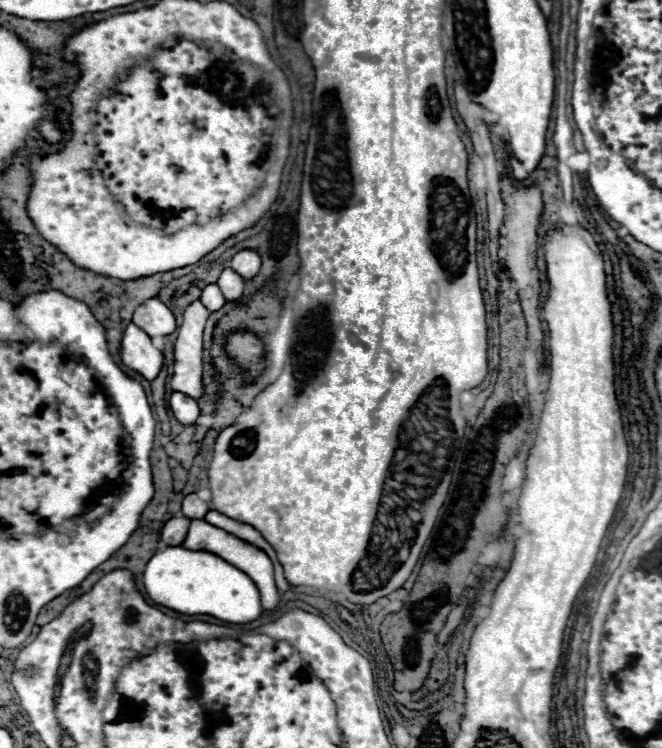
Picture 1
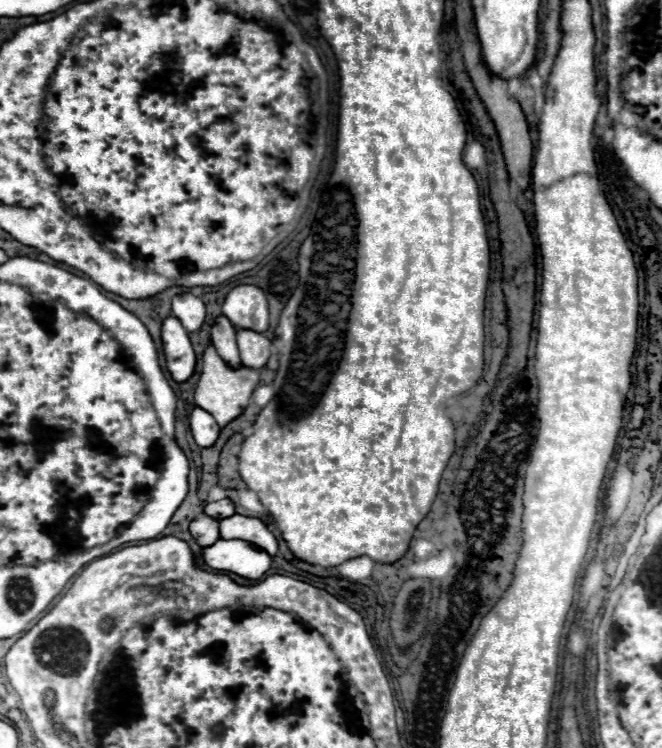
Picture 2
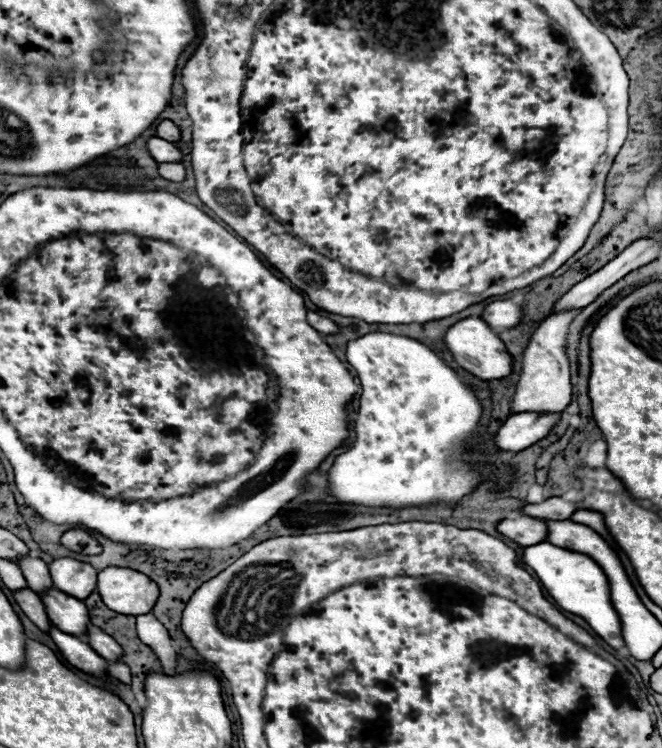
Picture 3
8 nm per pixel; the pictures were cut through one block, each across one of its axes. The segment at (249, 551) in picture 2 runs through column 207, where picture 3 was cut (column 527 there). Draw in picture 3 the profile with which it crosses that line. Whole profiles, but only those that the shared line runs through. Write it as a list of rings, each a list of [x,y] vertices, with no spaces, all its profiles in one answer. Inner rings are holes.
[[[542,542],[542,544],[536,544],[536,546],[524,548],[522,560],[530,568],[534,568],[540,582],[544,584],[548,594],[556,600],[556,604],[562,610],[572,612],[576,616],[582,616],[590,624],[590,628],[602,640],[606,640],[612,648],[618,650],[618,648],[626,646],[624,638],[622,638],[620,616],[618,616],[618,612],[616,612],[616,608],[612,606],[612,600],[610,600],[608,578],[602,572],[602,568],[590,556],[580,554],[580,552],[572,552],[572,550],[566,550],[566,548],[560,548],[560,546],[554,546],[550,542]]]

